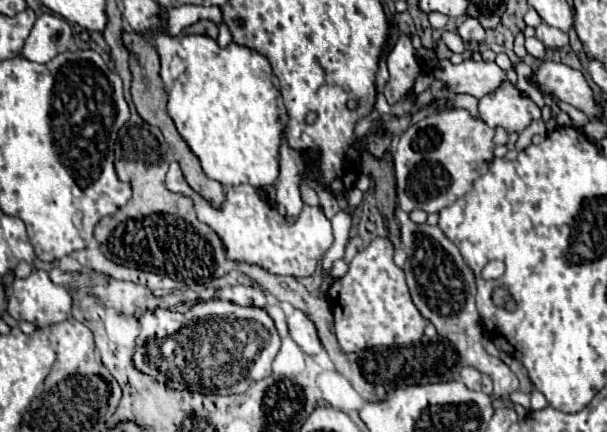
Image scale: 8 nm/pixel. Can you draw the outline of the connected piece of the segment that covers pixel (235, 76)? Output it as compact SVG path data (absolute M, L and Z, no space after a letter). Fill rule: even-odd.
M151 32L161 56L161 78L169 94L167 110L199 158L203 172L223 186L275 184L279 178L279 146L287 124L281 92L273 82L269 60L235 42L221 48L203 34L167 36Z

